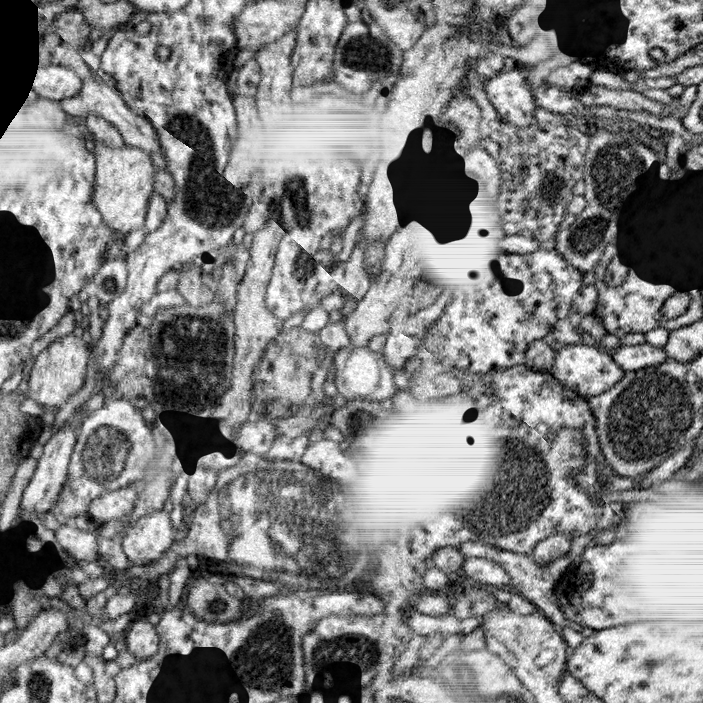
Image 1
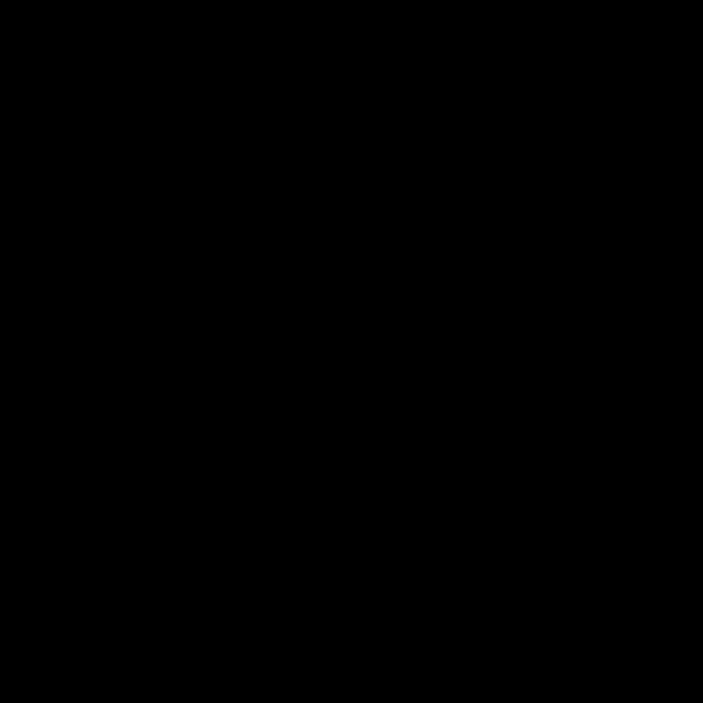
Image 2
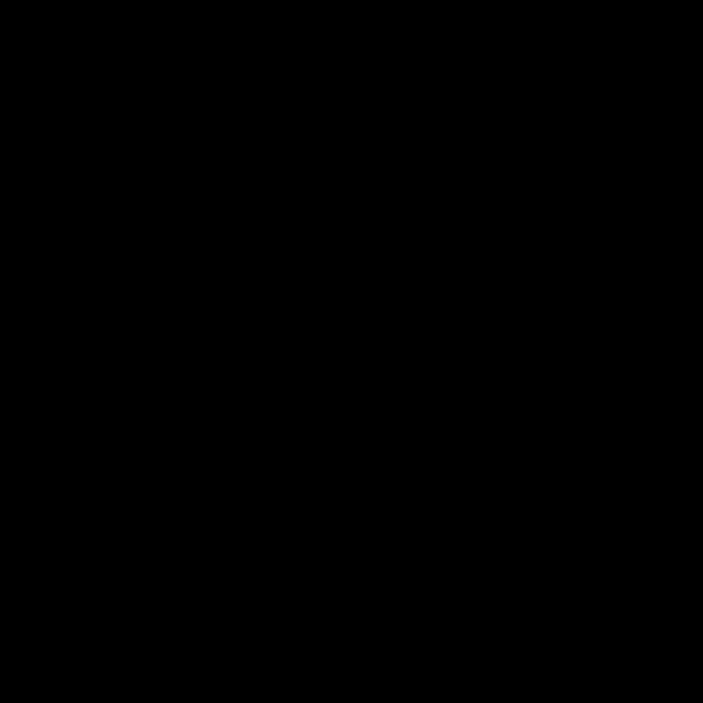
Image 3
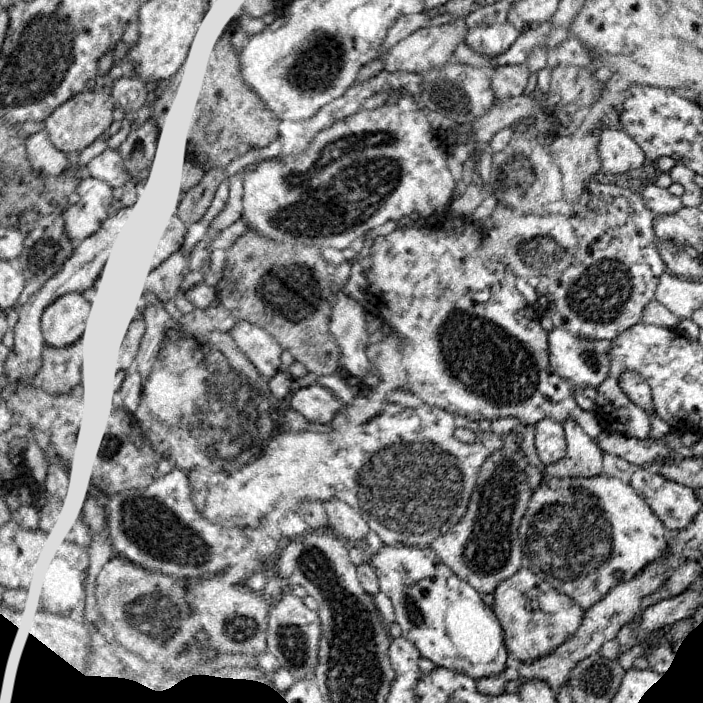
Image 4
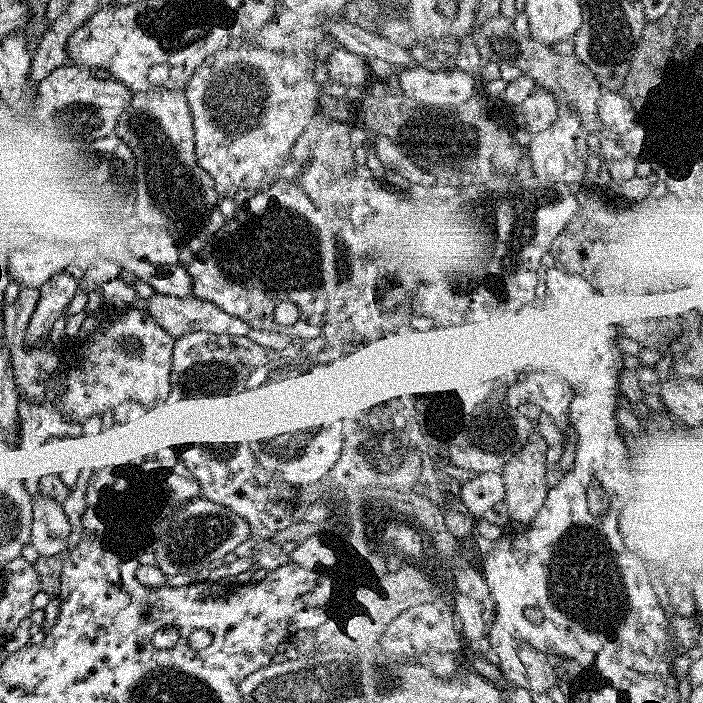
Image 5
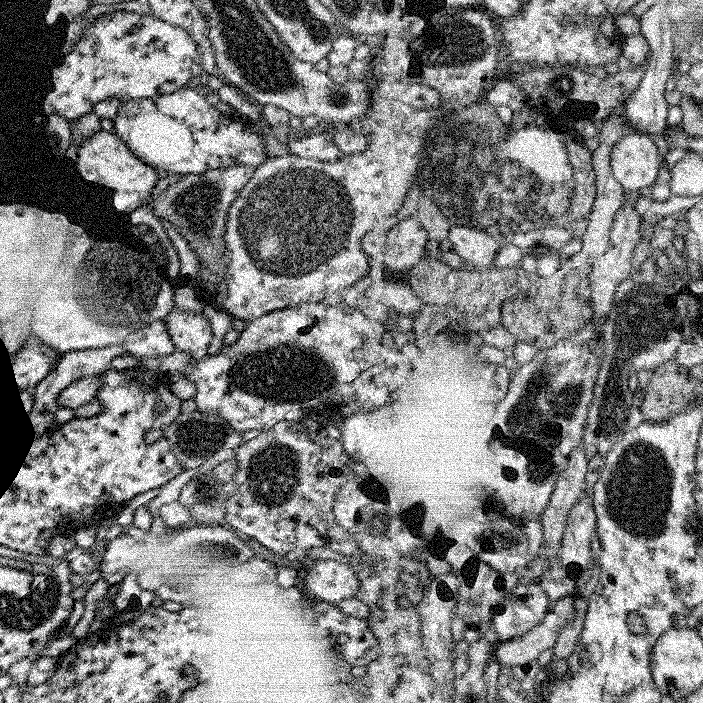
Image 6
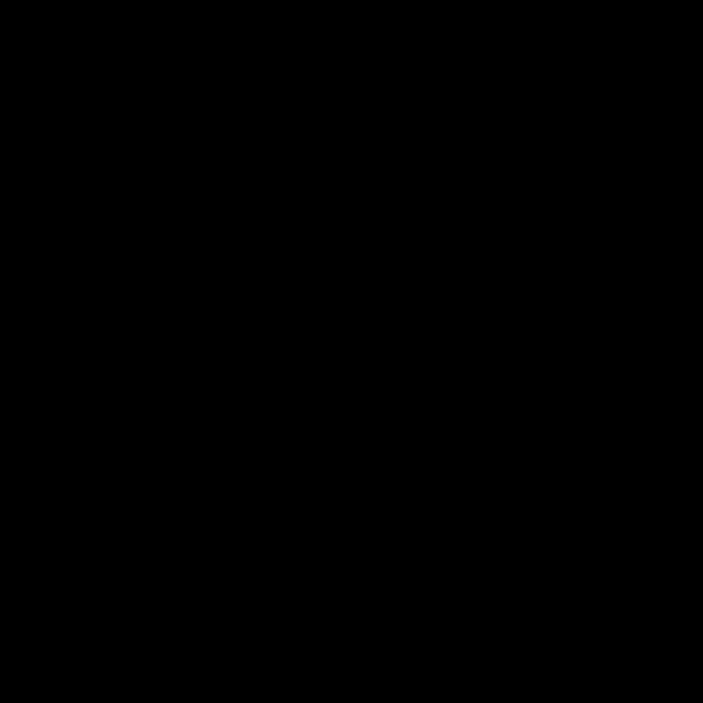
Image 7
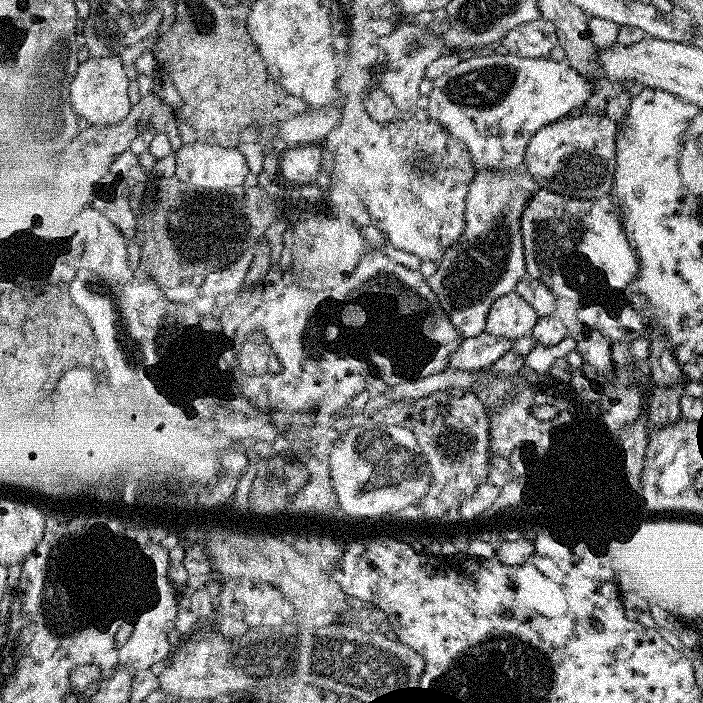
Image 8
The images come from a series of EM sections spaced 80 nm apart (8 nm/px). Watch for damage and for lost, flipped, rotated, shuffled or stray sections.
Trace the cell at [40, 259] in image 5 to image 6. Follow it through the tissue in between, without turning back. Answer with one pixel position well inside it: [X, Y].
[24, 369]

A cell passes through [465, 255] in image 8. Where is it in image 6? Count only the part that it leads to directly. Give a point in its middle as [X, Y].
[197, 207]

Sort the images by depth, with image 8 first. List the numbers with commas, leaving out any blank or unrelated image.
8, 5, 4, 6, 1

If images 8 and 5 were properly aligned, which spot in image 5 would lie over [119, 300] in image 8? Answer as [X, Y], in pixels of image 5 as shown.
[531, 206]

